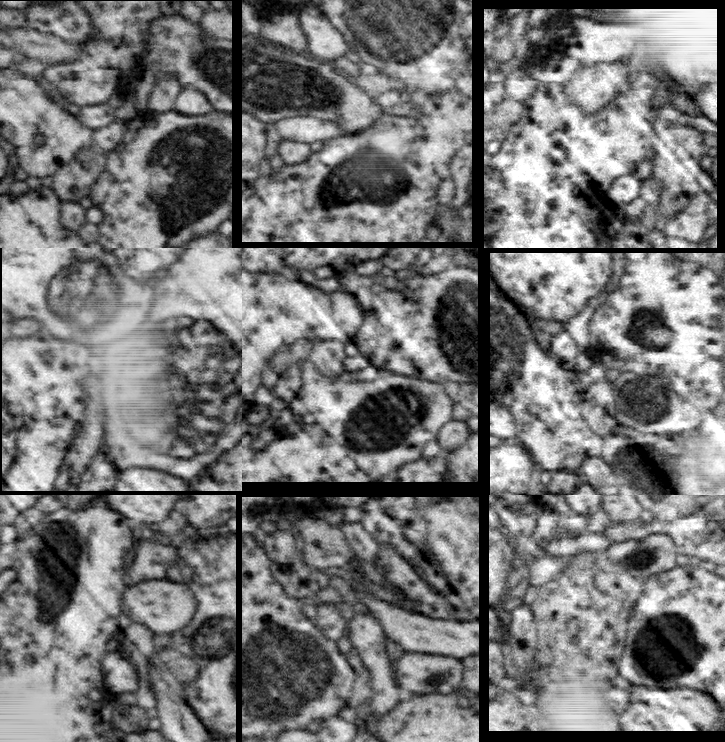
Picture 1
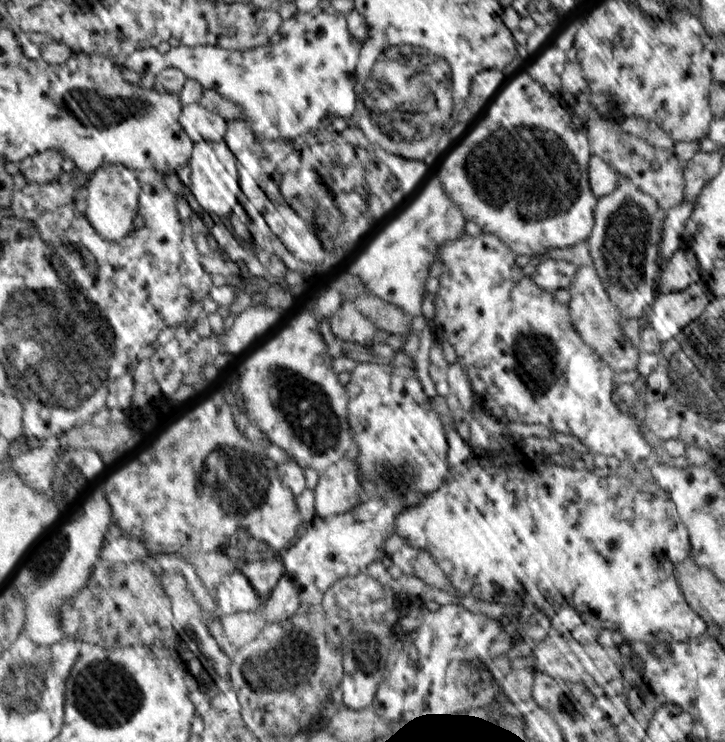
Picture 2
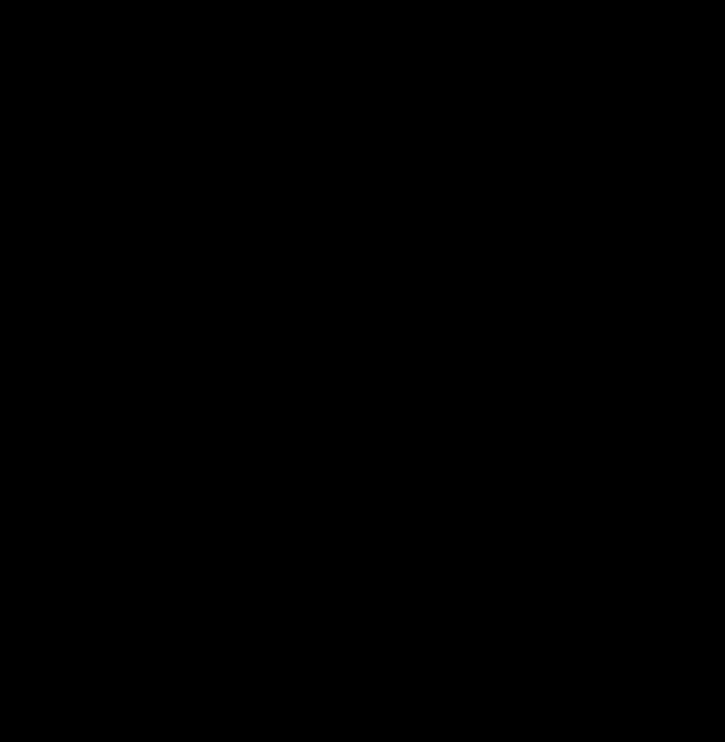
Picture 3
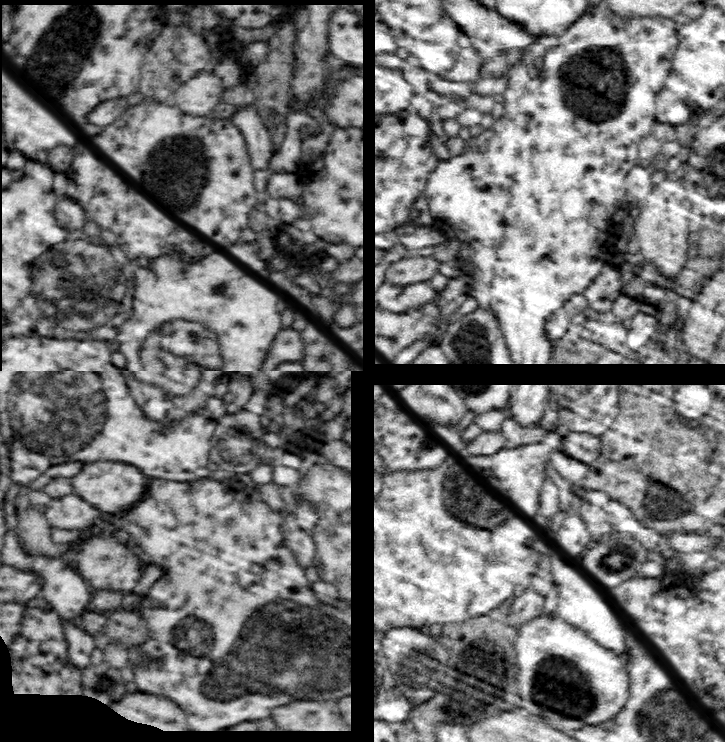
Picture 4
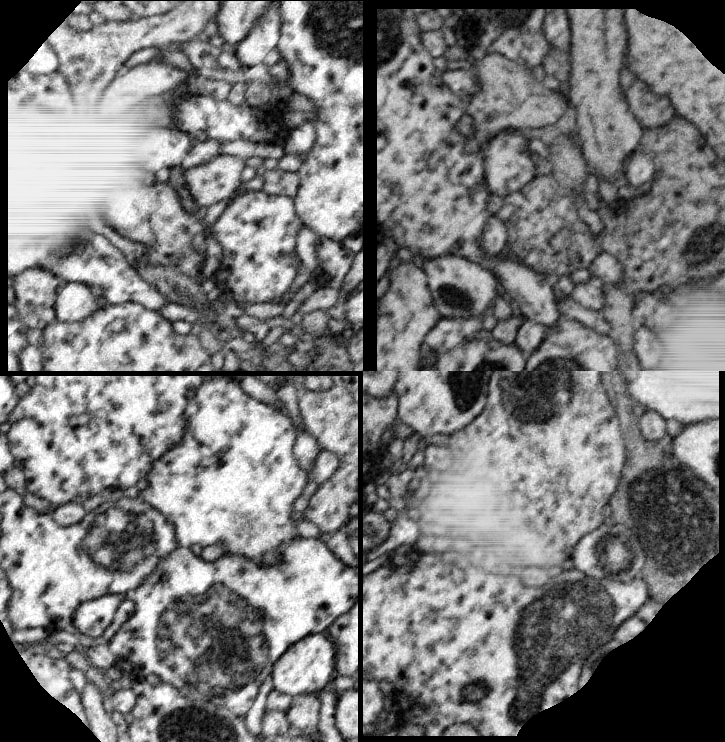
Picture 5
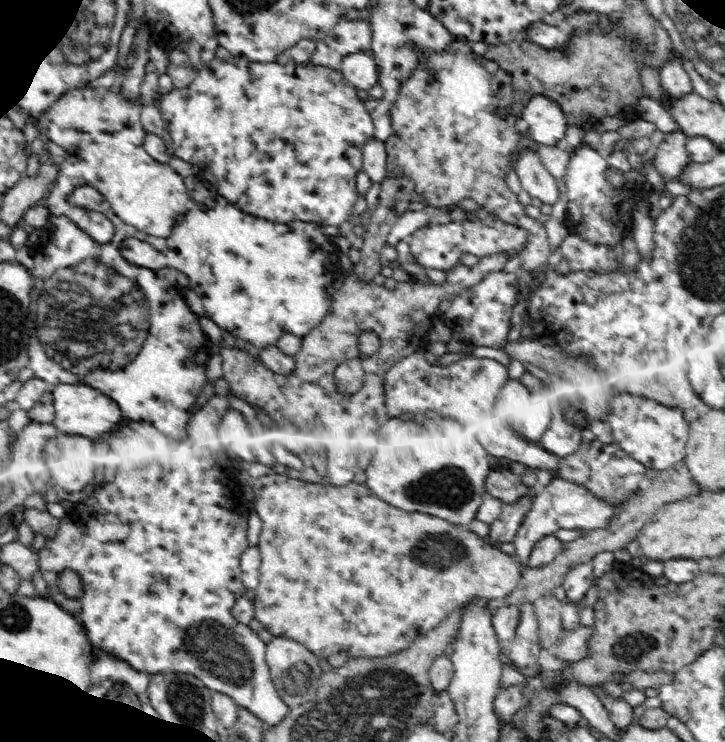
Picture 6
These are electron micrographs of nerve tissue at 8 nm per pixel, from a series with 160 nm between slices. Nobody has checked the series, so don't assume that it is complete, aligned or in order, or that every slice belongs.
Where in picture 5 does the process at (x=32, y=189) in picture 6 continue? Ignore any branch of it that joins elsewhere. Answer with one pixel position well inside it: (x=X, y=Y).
(x=103, y=730)

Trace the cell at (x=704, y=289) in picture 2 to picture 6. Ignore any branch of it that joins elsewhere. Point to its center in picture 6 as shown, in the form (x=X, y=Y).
(x=547, y=125)

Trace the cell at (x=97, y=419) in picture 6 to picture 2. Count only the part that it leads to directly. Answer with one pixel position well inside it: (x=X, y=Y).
(x=214, y=184)

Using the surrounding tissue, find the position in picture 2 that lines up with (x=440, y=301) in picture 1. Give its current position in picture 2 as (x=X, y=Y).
(x=423, y=440)

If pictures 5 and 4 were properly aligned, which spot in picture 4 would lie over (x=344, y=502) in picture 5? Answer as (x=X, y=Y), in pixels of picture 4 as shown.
(x=251, y=401)

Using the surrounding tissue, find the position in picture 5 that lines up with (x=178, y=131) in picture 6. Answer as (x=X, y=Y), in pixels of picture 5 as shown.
(x=63, y=503)

